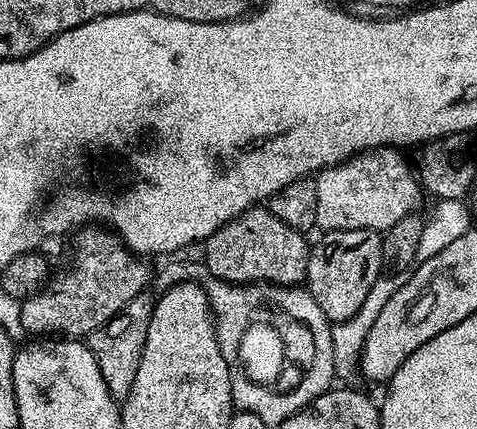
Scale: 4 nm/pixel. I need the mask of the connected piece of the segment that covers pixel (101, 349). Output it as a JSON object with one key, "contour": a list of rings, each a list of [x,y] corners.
{"contour":[[[145,292],[130,300],[126,308],[122,308],[112,319],[86,338],[90,352],[94,352],[94,360],[98,360],[102,380],[106,380],[106,388],[117,400],[128,398],[130,388],[134,388],[134,376],[138,372],[139,362],[142,361],[142,348],[146,348],[146,332],[152,319],[154,298],[150,294]]]}

